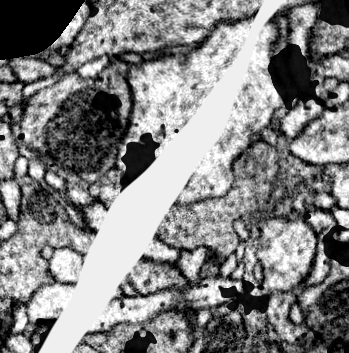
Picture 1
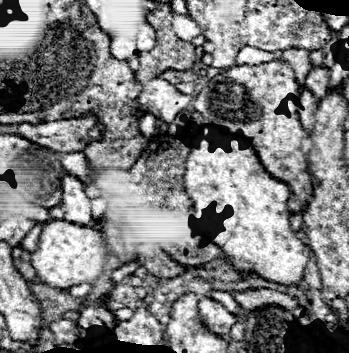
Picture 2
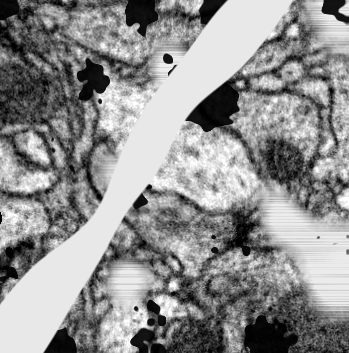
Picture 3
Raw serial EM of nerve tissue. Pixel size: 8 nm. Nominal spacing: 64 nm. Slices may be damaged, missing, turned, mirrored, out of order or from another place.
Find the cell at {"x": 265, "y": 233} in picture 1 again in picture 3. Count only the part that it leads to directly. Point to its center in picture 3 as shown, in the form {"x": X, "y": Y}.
{"x": 127, "y": 329}

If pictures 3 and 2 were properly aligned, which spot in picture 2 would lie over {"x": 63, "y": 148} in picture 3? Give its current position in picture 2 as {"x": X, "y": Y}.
{"x": 213, "y": 288}

